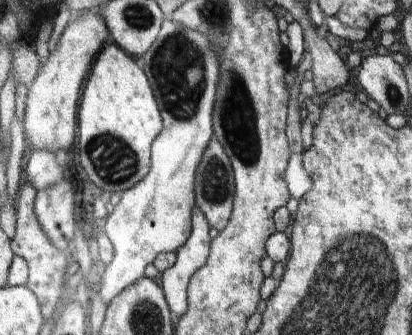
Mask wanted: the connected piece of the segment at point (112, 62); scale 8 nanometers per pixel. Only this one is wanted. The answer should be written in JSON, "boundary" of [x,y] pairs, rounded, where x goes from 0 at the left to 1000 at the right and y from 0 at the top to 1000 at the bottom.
{"boundary":[[[269,122],[233,164],[204,248],[189,334],[189,493],[238,561],[289,579],[364,507],[369,421],[396,382],[388,325],[328,173]]]}

